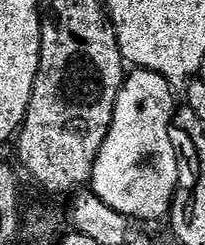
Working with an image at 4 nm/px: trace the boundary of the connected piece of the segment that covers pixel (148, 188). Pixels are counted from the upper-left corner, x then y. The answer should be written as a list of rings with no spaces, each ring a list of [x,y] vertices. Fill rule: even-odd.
[[[136,68],[128,72],[123,90],[117,95],[115,114],[105,135],[105,143],[99,148],[99,154],[93,163],[89,189],[113,211],[122,213],[128,219],[140,217],[143,221],[155,221],[158,217],[166,218],[169,213],[168,202],[179,187],[181,153],[179,157],[175,141],[171,138],[177,102],[171,93],[174,93],[172,85],[153,71]]]

